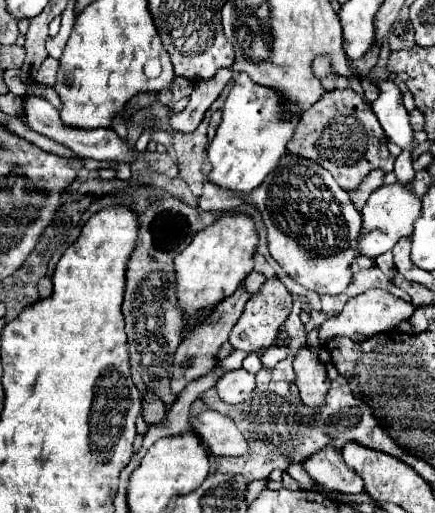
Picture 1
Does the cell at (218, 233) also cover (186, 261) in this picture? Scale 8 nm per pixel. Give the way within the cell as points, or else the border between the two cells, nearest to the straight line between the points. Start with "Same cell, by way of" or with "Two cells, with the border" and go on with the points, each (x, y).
Same cell, by way of (186, 260)

